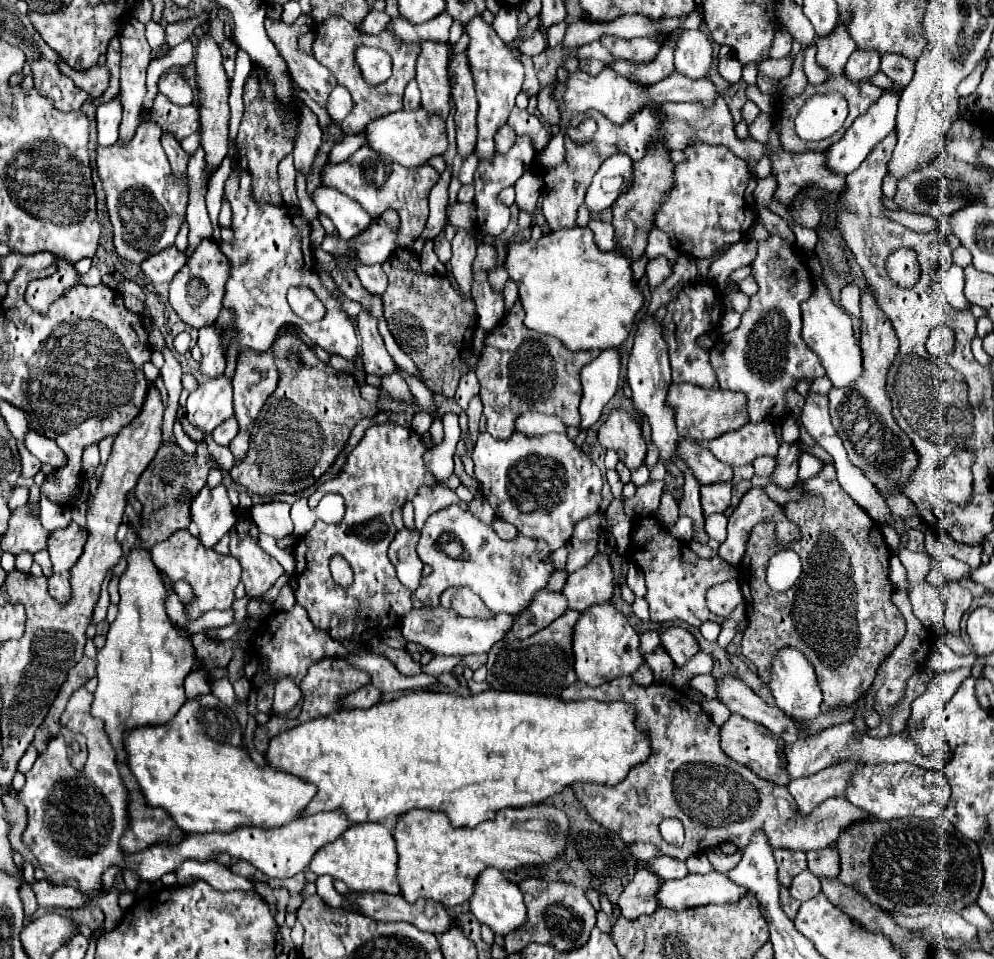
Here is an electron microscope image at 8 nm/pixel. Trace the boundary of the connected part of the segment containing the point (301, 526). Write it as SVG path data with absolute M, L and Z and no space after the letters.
M298 498L292 504L292 522L294 522L294 536L304 536L316 522L314 510L308 506L308 498Z

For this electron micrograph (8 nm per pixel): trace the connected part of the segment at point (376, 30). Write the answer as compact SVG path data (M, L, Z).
M370 10L370 12L368 12L368 16L360 22L358 30L360 30L362 34L380 34L380 32L386 28L388 20L390 20L390 16L388 16L386 12Z

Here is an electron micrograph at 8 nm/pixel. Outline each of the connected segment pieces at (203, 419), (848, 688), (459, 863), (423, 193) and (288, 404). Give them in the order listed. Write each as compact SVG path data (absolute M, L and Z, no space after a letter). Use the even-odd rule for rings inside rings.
M226 374L206 380L188 396L186 418L204 432L212 432L218 424L234 416L232 378Z
M826 464L818 476L810 478L806 482L806 498L784 504L784 512L788 520L798 526L802 538L790 544L782 544L776 540L774 522L762 522L754 526L746 546L746 556L738 566L740 590L744 594L748 614L748 628L742 638L742 654L758 666L758 674L768 684L774 652L780 648L796 648L806 656L818 676L824 694L824 708L832 710L838 706L852 706L862 698L862 692L866 692L866 688L876 678L880 662L888 652L892 652L896 642L906 632L906 620L892 602L894 586L888 578L890 550L878 524L870 520L870 516L866 516L866 512L862 512L862 508L858 508L858 504L854 504L854 500L850 500L850 496L840 488L832 464ZM782 548L796 550L804 566L802 578L788 592L776 592L766 582L768 560Z
M526 806L502 808L494 820L484 820L474 828L452 828L442 812L410 810L398 816L394 824L394 840L398 852L398 886L408 902L430 898L442 906L464 904L472 896L474 880L478 874L494 866L498 870L514 870L518 866L538 866L550 862L552 856L566 846L568 818L554 806ZM530 822L540 822L534 826Z
M362 146L348 160L340 164L326 164L320 174L322 184L340 190L342 194L354 198L372 218L378 218L386 208L394 208L400 216L398 246L412 246L412 242L424 232L428 218L428 194L438 182L438 172L424 164L420 168L402 168L388 156L378 156L370 152L370 146Z
M292 334L276 338L272 348L280 372L278 388L268 396L254 422L248 454L230 470L236 484L258 496L292 494L312 486L336 460L358 420L368 416L368 410L370 414L378 412L374 404L362 400L350 374L326 366L302 346ZM290 356L298 356L298 364L290 364Z

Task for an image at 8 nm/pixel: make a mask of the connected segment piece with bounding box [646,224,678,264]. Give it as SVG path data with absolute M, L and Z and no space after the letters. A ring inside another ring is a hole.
M654 224L652 230L648 232L648 250L646 250L646 256L648 256L648 258L656 258L656 256L660 256L660 254L668 256L672 264L674 264L676 258L678 258L678 252L674 252L674 248L672 248L666 232L662 232L662 230Z

